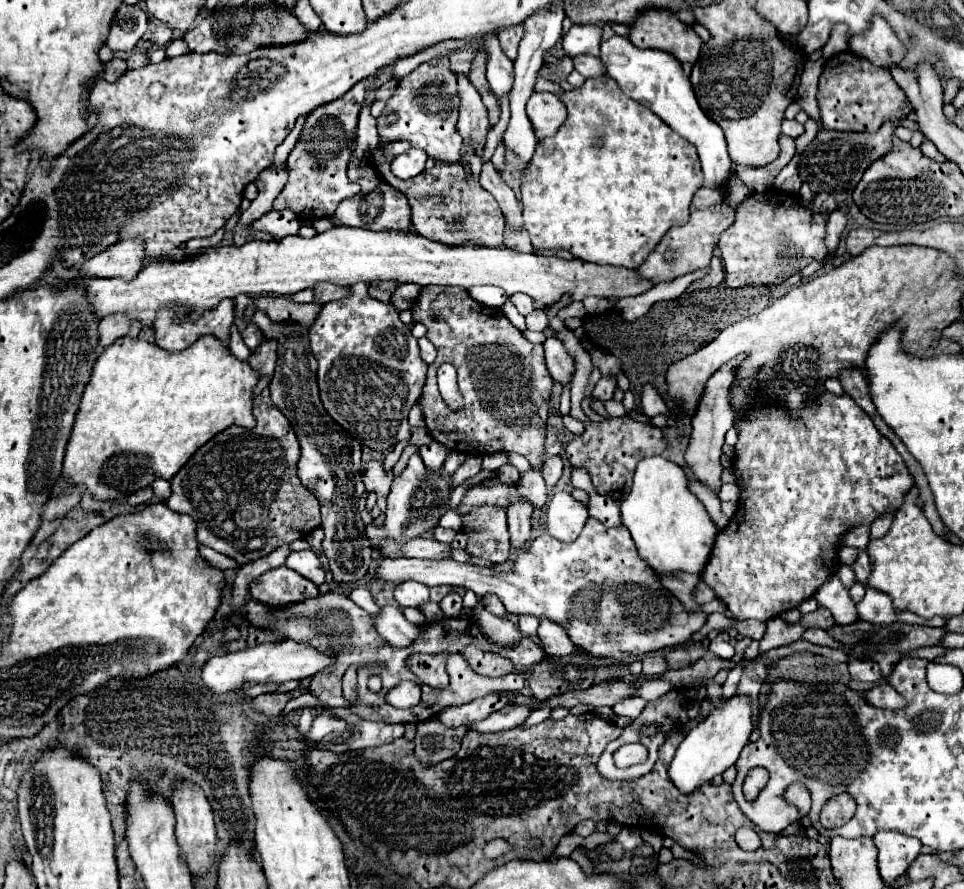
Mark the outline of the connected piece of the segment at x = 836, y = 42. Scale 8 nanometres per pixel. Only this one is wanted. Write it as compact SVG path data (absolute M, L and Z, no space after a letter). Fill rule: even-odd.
M838 24L830 32L830 38L828 38L826 46L822 48L822 52L824 52L824 58L830 58L830 56L834 56L838 52L844 52L844 50L848 50L848 26Z

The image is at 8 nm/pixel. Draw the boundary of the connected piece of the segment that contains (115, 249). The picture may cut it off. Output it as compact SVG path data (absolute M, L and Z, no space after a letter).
M126 236L116 244L96 254L80 266L80 272L94 278L122 278L132 280L144 266L144 240L142 236Z

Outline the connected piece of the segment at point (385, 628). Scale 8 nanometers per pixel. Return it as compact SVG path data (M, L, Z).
M396 606L382 608L382 614L374 616L374 622L376 622L378 634L394 648L410 646L418 638L418 632L422 632L424 628L424 624L418 626L408 622L402 614L402 608L396 608Z

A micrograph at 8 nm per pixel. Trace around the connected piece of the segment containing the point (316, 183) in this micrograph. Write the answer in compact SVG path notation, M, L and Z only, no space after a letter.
M356 84L344 96L310 112L300 140L288 156L288 184L274 200L274 210L292 208L300 218L308 214L308 222L324 216L332 216L344 198L360 192L358 184L352 184L346 176L346 166L350 160L350 144L354 142L354 132L358 124L358 112L366 100L366 86Z

